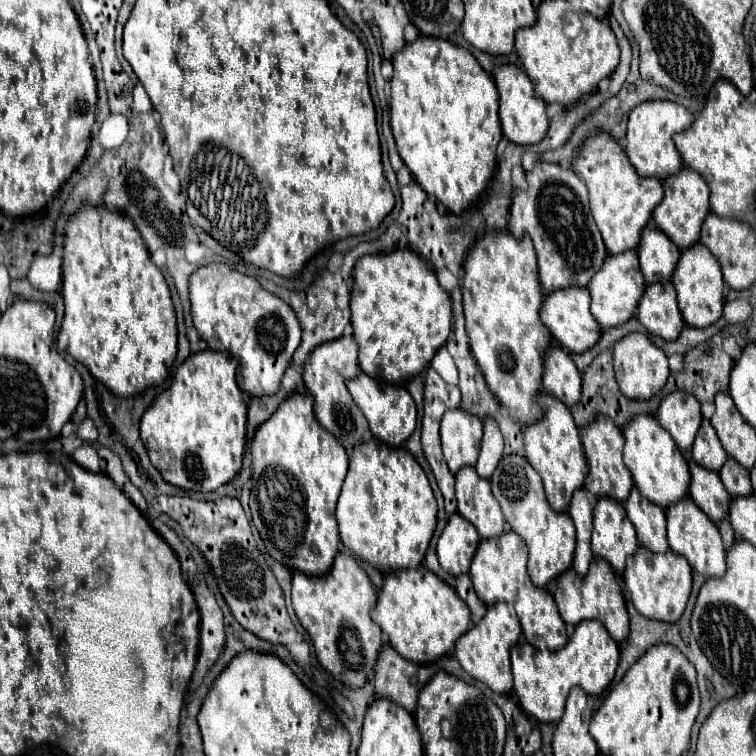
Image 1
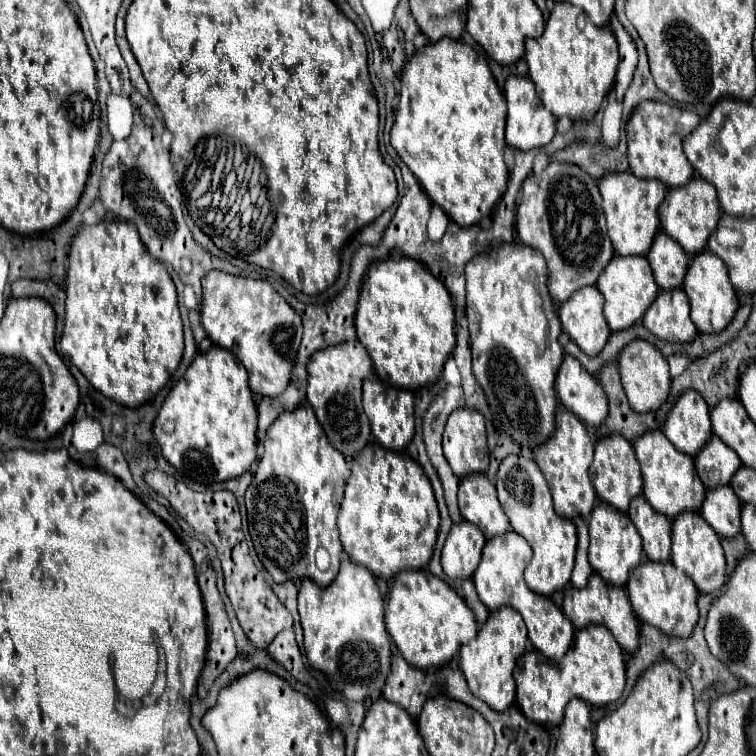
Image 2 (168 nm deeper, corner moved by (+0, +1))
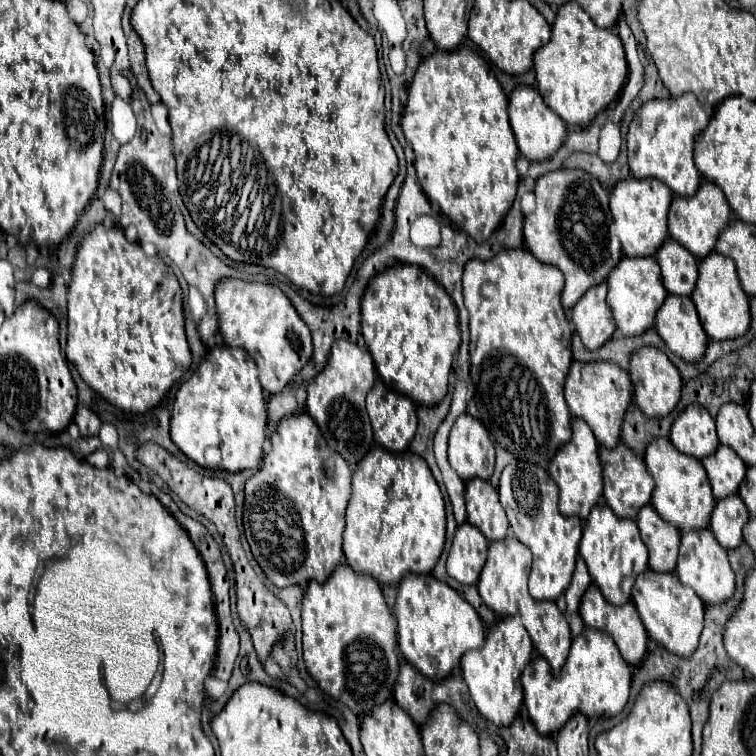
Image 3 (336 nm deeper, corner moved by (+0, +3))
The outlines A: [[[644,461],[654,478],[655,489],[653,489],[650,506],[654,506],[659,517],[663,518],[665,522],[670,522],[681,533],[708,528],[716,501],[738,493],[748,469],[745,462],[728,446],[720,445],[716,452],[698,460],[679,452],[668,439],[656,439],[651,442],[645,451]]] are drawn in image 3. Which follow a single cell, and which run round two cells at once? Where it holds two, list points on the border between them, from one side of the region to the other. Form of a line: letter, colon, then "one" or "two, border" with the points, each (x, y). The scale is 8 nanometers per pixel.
A: two, border (701, 460), (707, 480), (711, 486), (712, 495), (716, 500)

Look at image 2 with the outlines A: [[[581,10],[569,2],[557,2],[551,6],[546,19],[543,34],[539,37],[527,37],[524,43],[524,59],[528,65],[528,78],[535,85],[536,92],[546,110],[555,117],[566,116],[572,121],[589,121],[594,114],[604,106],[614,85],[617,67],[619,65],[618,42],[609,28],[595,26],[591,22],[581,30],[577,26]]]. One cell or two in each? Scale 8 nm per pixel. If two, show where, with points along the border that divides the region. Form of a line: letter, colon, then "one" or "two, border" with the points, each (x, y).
A: one

